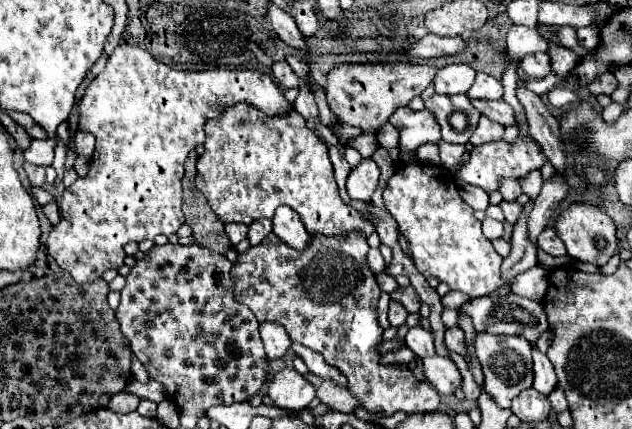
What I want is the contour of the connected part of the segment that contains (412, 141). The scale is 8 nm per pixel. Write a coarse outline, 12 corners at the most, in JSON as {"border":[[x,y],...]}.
{"border":[[397,108],[389,122],[399,130],[399,158],[439,144],[439,124],[427,110]]}

